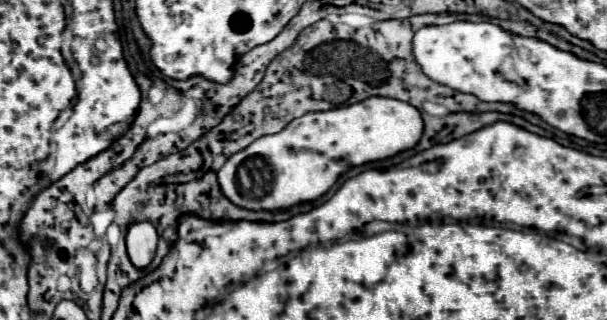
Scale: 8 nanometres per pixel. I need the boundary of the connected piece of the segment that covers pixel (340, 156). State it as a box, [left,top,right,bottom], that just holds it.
[219,97,423,209]

